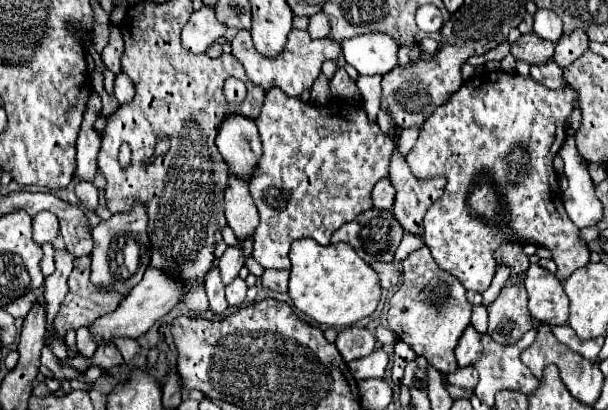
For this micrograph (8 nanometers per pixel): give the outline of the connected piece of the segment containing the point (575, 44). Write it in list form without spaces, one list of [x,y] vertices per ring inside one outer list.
[[[577,29],[569,35],[563,35],[557,41],[553,59],[559,63],[559,67],[567,67],[567,63],[573,63],[573,59],[577,59],[587,49],[589,49],[589,39],[587,39],[583,29]]]

